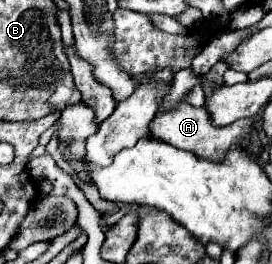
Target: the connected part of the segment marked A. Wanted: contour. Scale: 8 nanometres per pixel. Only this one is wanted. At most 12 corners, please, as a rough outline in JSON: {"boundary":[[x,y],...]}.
{"boundary":[[174,107],[150,133],[200,159],[222,161],[250,139],[252,119],[212,125],[204,107]]}

